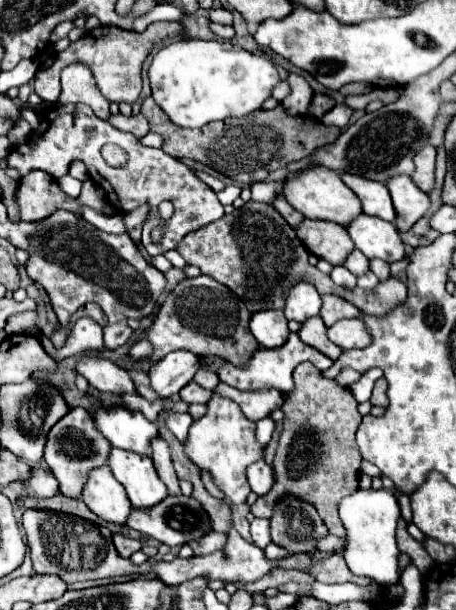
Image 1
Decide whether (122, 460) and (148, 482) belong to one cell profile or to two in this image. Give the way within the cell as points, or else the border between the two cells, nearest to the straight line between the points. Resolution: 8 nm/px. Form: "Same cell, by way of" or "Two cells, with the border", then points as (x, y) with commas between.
Same cell, by way of (135, 472)

